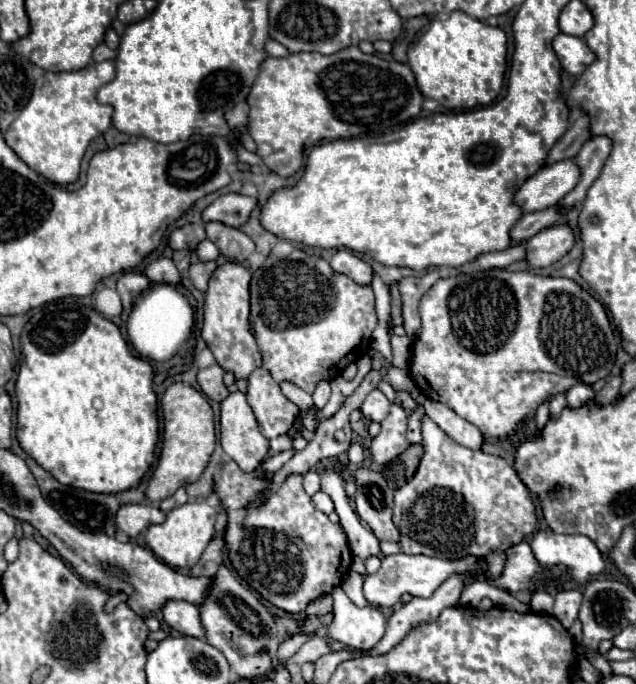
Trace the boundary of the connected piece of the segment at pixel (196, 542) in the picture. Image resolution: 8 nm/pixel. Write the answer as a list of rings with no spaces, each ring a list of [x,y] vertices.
[[[188,501],[166,515],[166,521],[160,525],[150,525],[146,529],[146,545],[154,551],[158,559],[168,563],[170,567],[190,569],[198,563],[204,547],[214,537],[214,523],[216,523],[216,509],[210,507],[206,501]]]

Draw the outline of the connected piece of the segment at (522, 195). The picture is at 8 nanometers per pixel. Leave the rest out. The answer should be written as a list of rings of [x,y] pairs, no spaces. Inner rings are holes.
[[[558,161],[546,165],[540,173],[530,177],[516,193],[516,203],[526,213],[556,205],[580,181],[580,167],[576,161]]]

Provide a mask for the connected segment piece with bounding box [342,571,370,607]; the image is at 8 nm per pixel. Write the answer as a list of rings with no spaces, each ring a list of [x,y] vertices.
[[[350,571],[350,573],[344,577],[344,581],[342,581],[342,589],[344,589],[344,593],[348,595],[348,599],[350,599],[354,605],[358,605],[358,607],[368,607],[370,603],[368,603],[366,597],[364,597],[362,585],[364,585],[364,577],[358,575],[358,573],[354,573],[354,571]]]

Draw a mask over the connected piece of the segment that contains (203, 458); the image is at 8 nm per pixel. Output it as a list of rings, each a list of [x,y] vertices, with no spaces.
[[[172,383],[162,395],[162,411],[164,411],[162,451],[160,451],[158,467],[154,469],[154,475],[146,489],[146,497],[156,503],[170,497],[176,489],[198,481],[216,445],[214,411],[208,399],[194,387],[184,385],[184,383]]]

